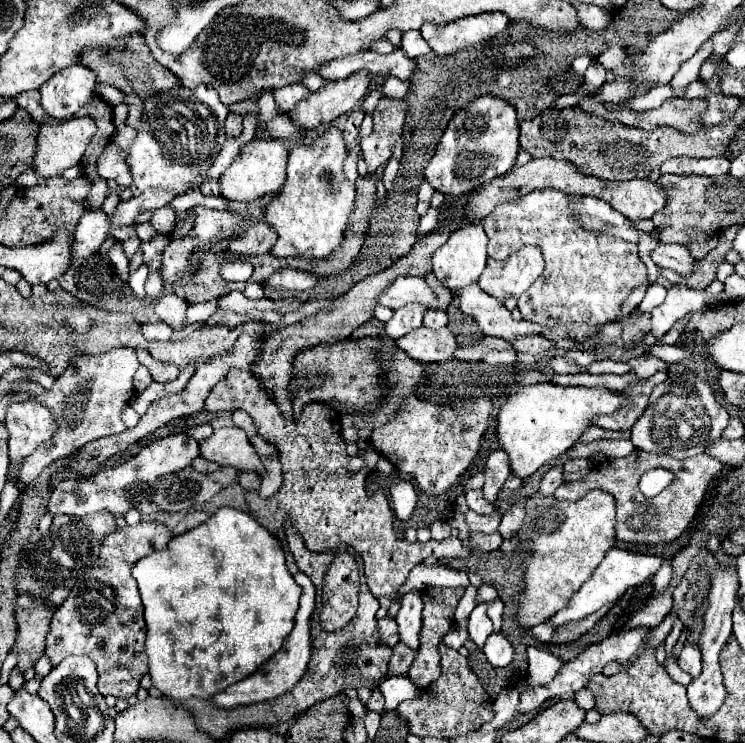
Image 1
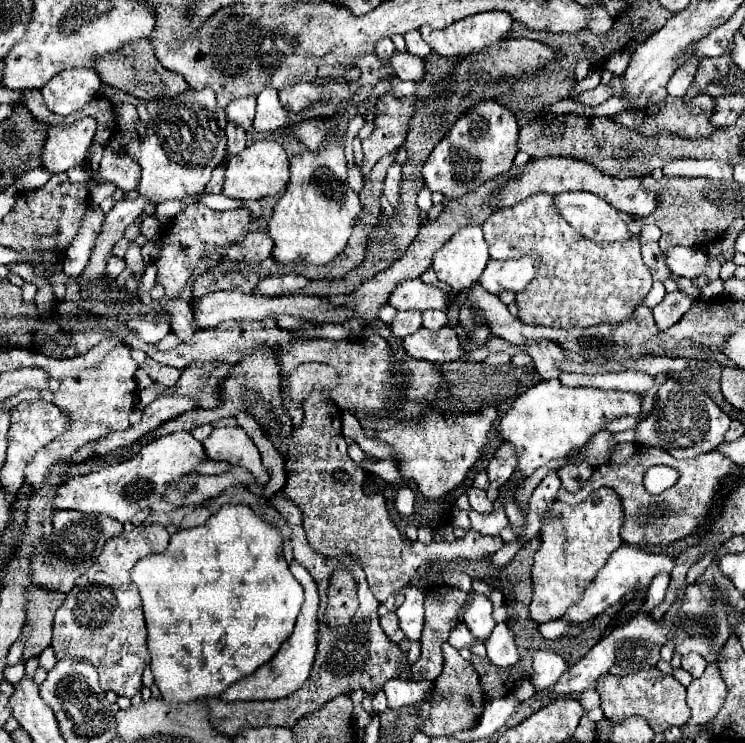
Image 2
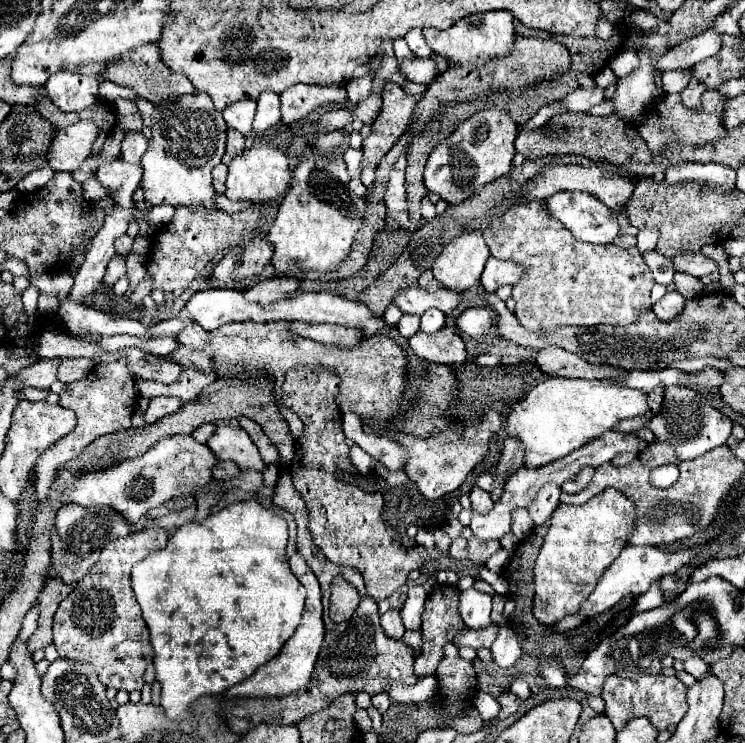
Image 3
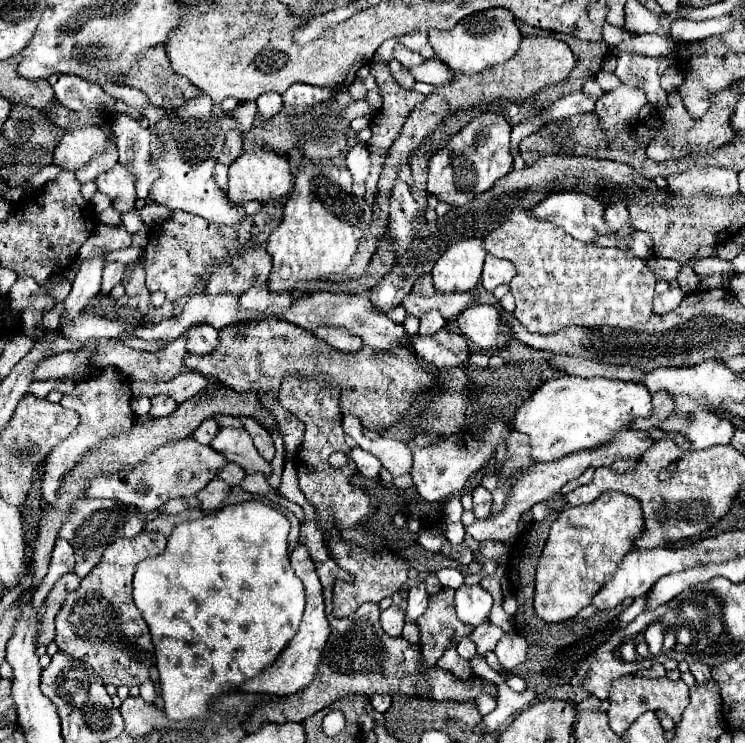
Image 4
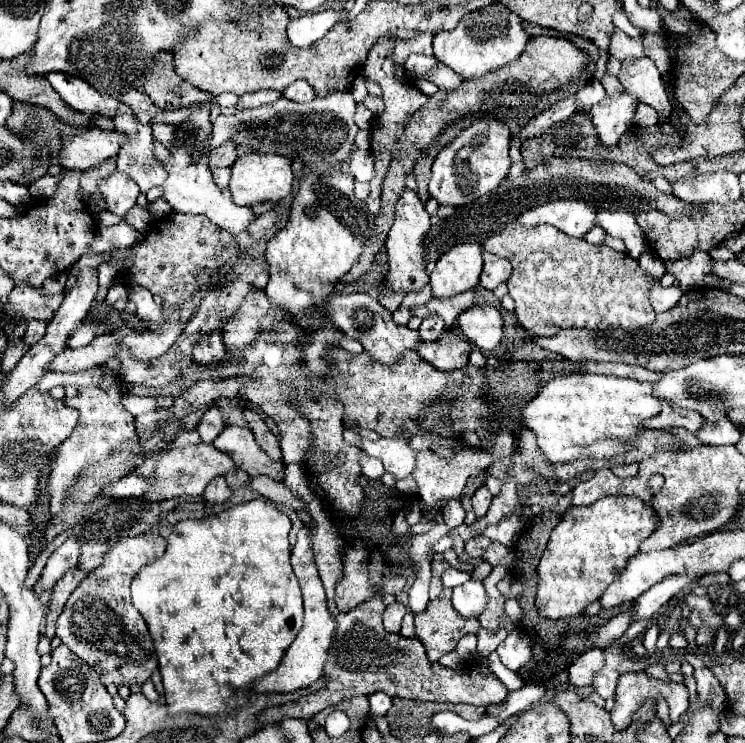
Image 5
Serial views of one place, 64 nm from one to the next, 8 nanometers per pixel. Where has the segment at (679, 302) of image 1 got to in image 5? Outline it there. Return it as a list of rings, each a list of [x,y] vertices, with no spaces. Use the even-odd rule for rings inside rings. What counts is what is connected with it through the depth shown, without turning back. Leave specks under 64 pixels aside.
[[[658,282],[652,286],[652,292],[650,292],[650,302],[652,302],[652,308],[656,314],[660,312],[666,312],[670,308],[676,306],[676,302],[680,300],[682,296],[682,290],[678,286],[670,286],[670,288],[662,288]]]

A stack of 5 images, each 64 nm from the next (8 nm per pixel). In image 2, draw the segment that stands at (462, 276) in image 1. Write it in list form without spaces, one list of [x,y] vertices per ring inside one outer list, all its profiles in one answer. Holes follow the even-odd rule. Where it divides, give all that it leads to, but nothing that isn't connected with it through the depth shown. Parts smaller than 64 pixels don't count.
[[[464,226],[434,254],[432,268],[452,292],[462,292],[478,282],[488,258],[482,226]]]

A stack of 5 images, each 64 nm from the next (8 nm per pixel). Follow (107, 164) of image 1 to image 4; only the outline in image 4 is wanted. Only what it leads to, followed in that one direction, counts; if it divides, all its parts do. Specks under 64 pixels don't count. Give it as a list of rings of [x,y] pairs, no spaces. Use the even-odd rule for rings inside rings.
[[[116,164],[112,170],[108,172],[102,172],[98,178],[96,178],[96,184],[98,184],[98,190],[104,192],[114,208],[124,214],[124,212],[130,212],[134,210],[134,202],[136,202],[136,176],[124,168],[122,164]]]

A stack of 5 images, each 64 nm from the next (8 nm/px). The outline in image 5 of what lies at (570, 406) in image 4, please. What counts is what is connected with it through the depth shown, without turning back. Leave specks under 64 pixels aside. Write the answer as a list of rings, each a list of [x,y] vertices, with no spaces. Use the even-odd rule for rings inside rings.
[[[570,374],[544,384],[522,410],[522,424],[536,434],[538,448],[548,462],[568,462],[578,458],[612,458],[624,452],[640,432],[640,422],[658,412],[660,402],[652,396],[650,382]]]

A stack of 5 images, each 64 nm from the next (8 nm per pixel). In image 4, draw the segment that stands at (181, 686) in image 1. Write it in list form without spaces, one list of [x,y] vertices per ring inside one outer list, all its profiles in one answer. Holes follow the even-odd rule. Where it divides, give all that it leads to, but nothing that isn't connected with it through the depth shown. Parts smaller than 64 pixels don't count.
[[[264,502],[230,504],[214,514],[178,524],[162,554],[136,566],[134,604],[152,634],[164,712],[170,720],[206,718],[212,698],[238,688],[268,668],[298,632],[306,598],[288,560],[288,532],[286,516]]]

